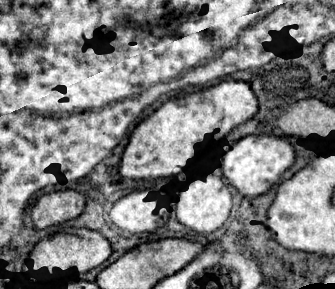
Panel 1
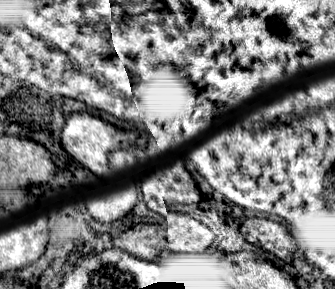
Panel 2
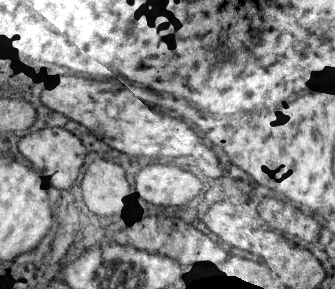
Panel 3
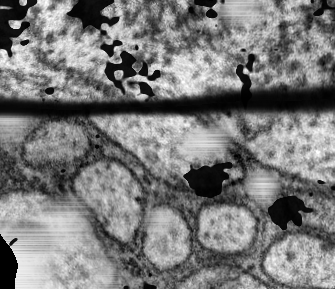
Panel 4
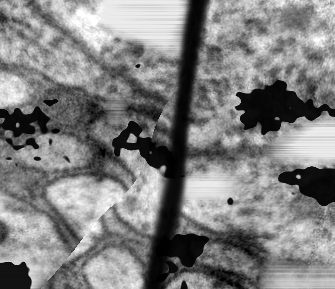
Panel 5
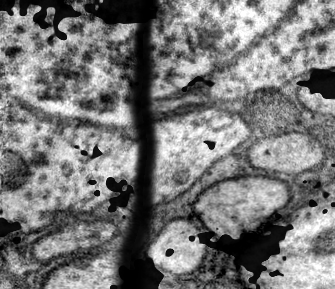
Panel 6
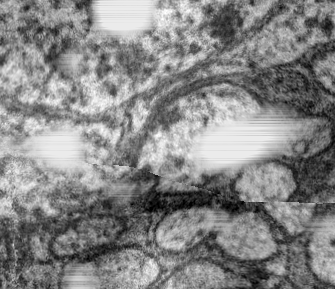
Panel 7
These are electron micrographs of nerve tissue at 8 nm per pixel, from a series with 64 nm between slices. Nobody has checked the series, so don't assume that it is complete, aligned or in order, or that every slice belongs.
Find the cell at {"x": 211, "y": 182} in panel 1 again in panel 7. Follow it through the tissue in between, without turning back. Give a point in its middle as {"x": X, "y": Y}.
{"x": 247, "y": 237}

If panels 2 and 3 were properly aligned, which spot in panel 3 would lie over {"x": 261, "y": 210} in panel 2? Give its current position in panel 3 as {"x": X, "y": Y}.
{"x": 276, "y": 188}

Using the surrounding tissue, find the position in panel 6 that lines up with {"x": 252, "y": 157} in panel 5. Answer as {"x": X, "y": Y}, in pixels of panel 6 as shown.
{"x": 76, "y": 130}

